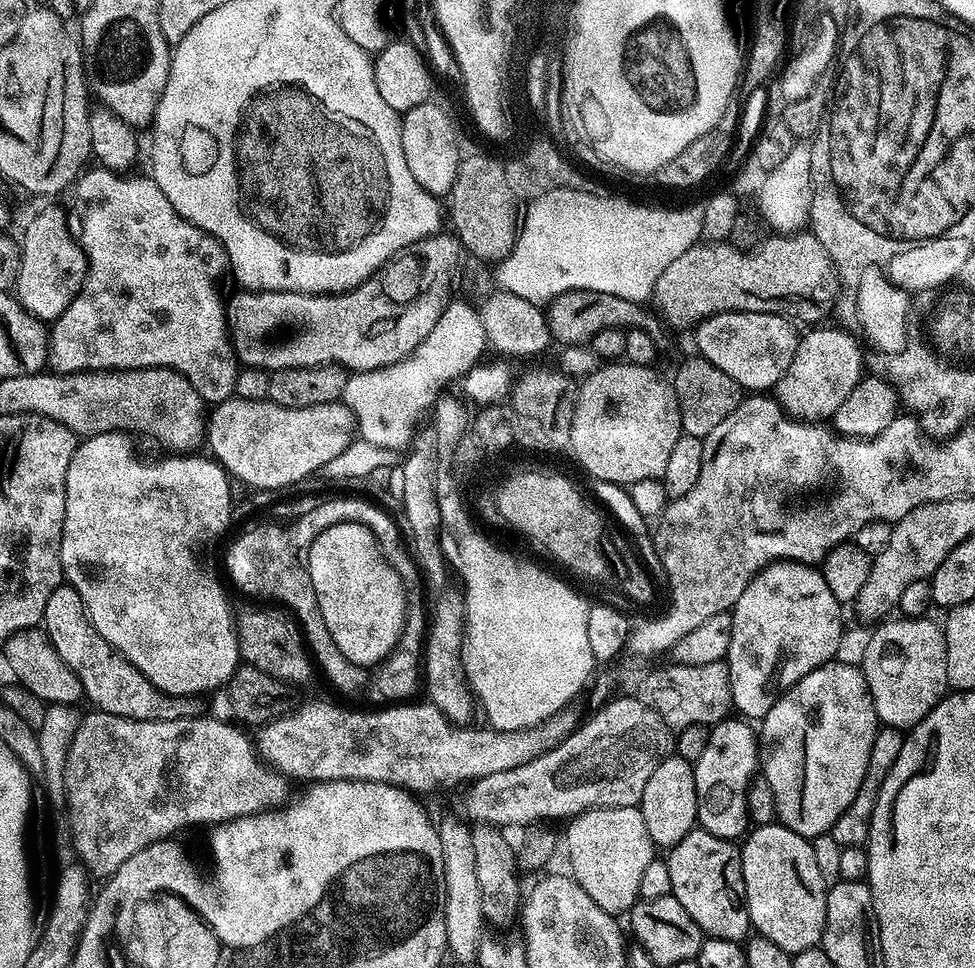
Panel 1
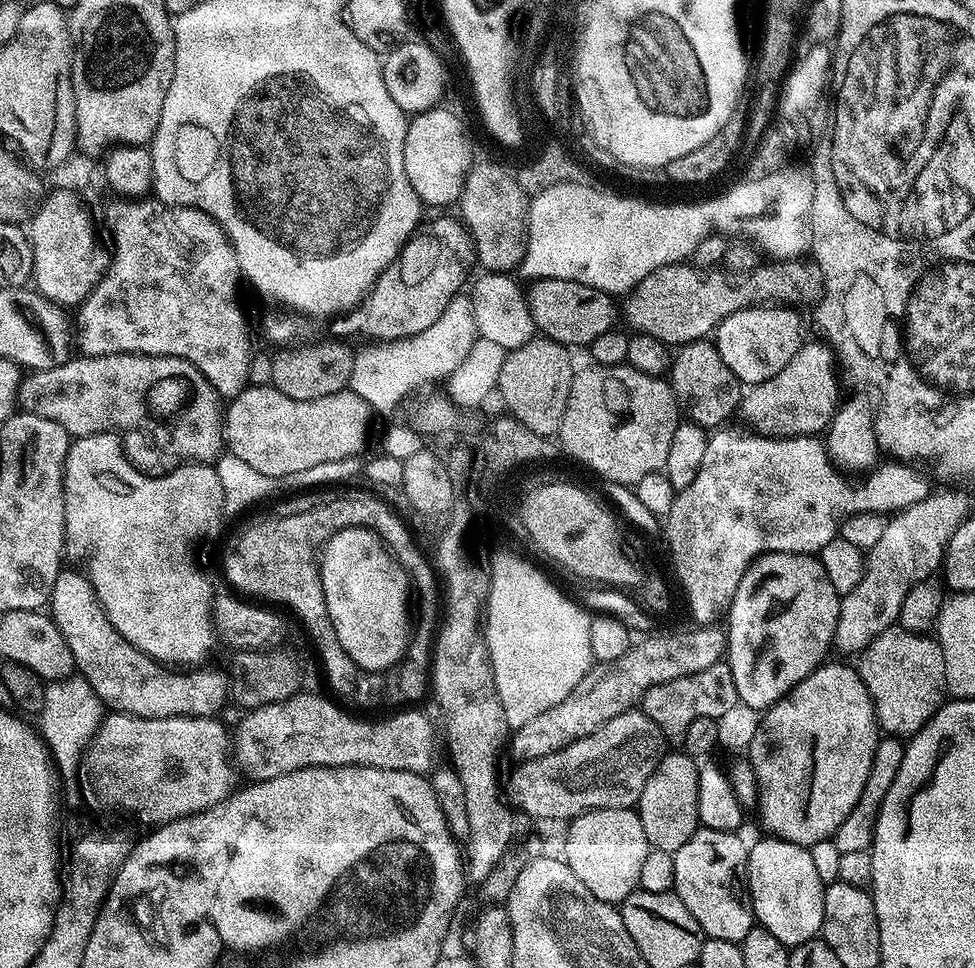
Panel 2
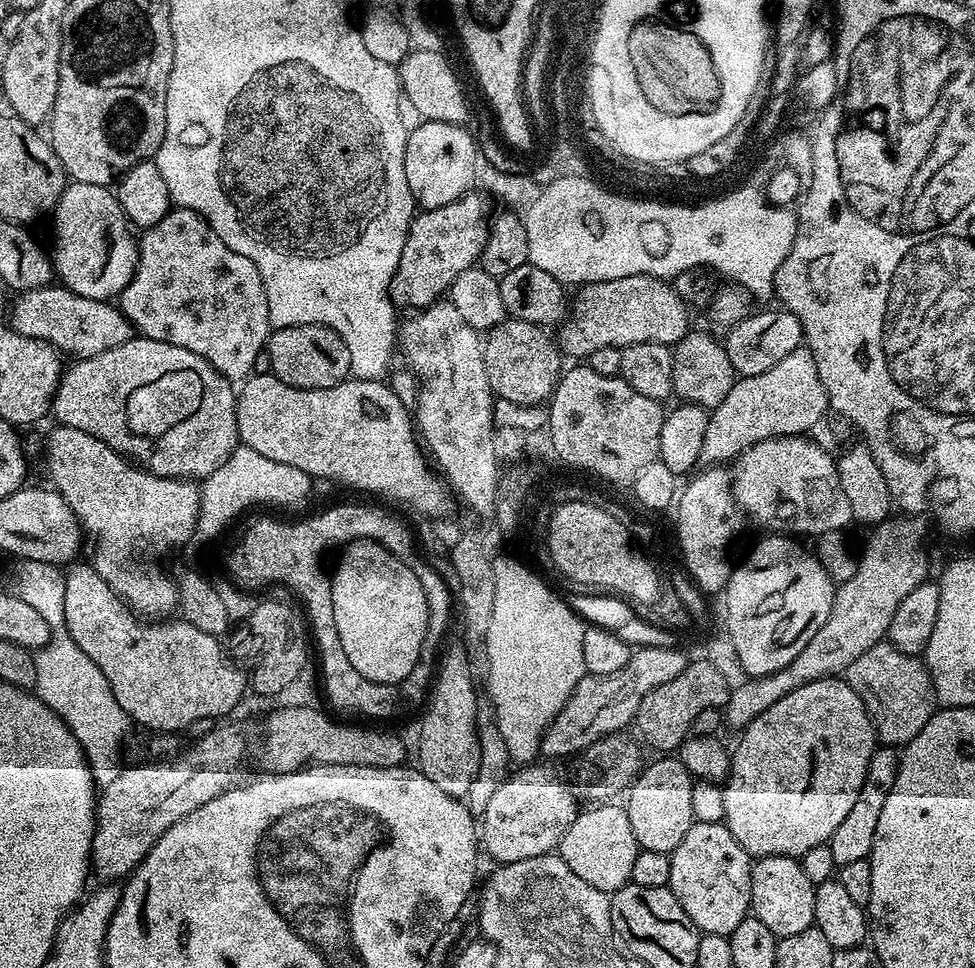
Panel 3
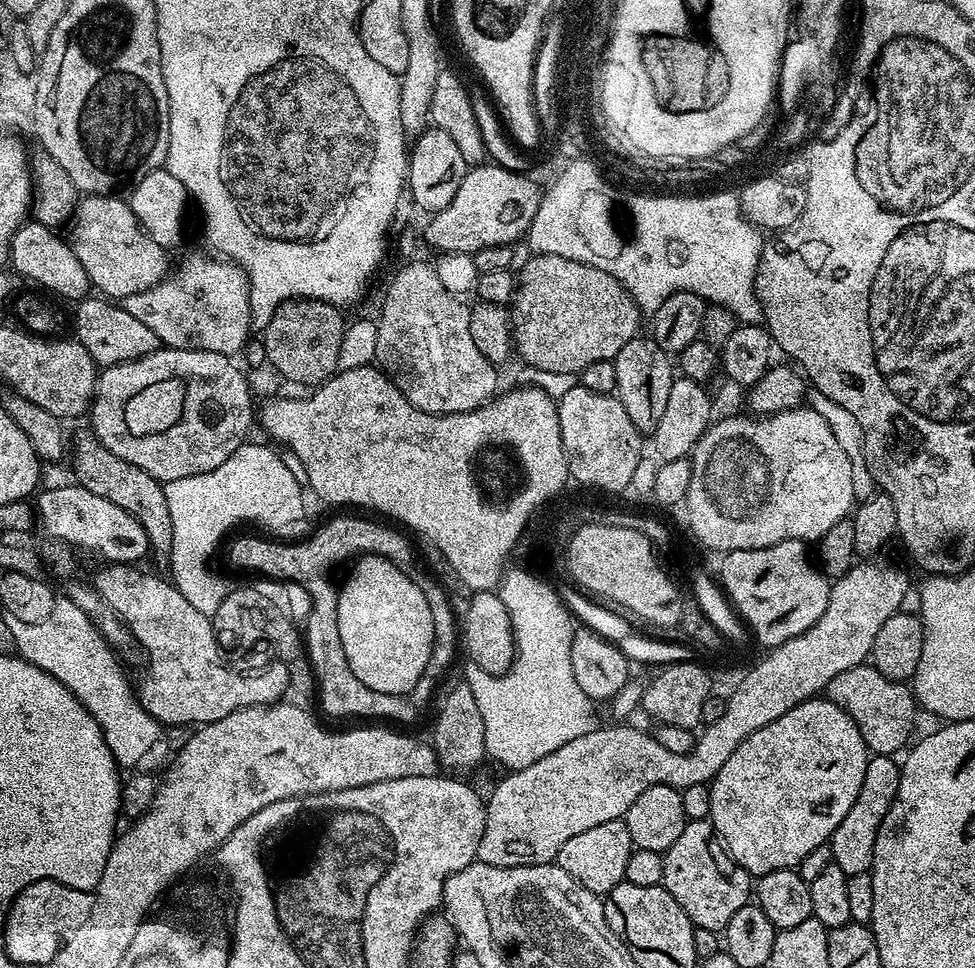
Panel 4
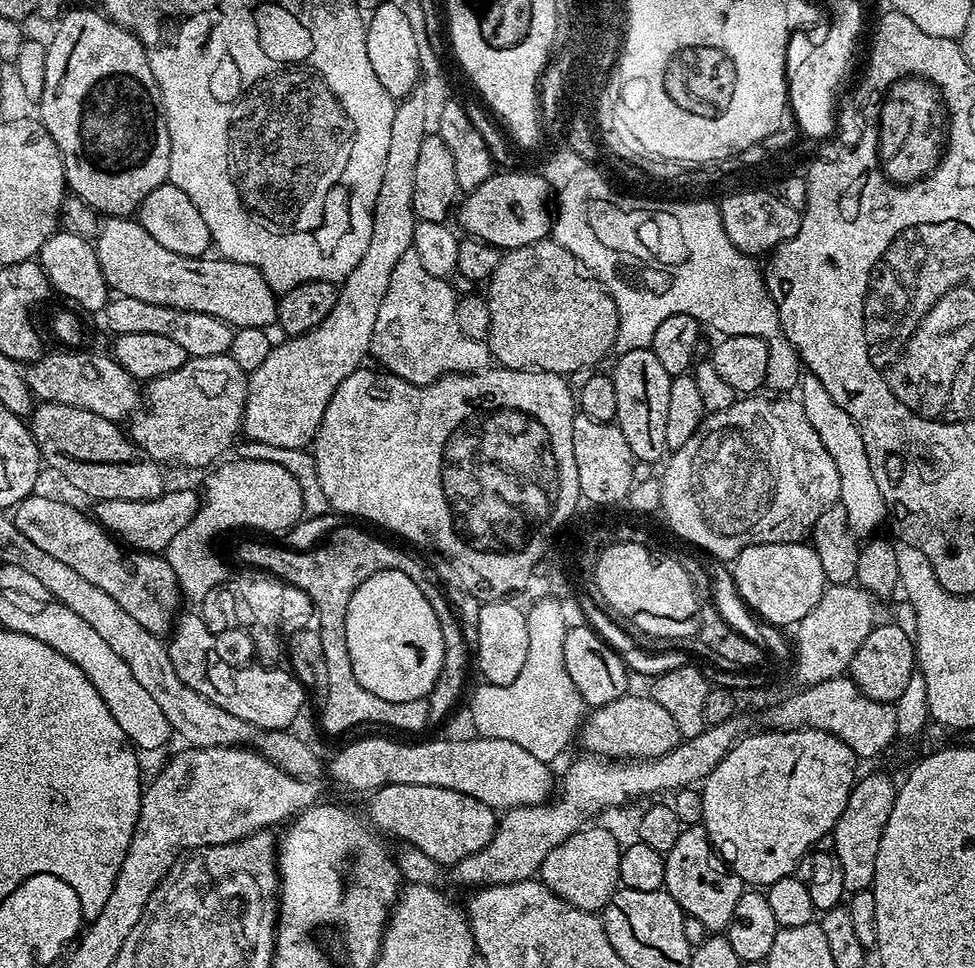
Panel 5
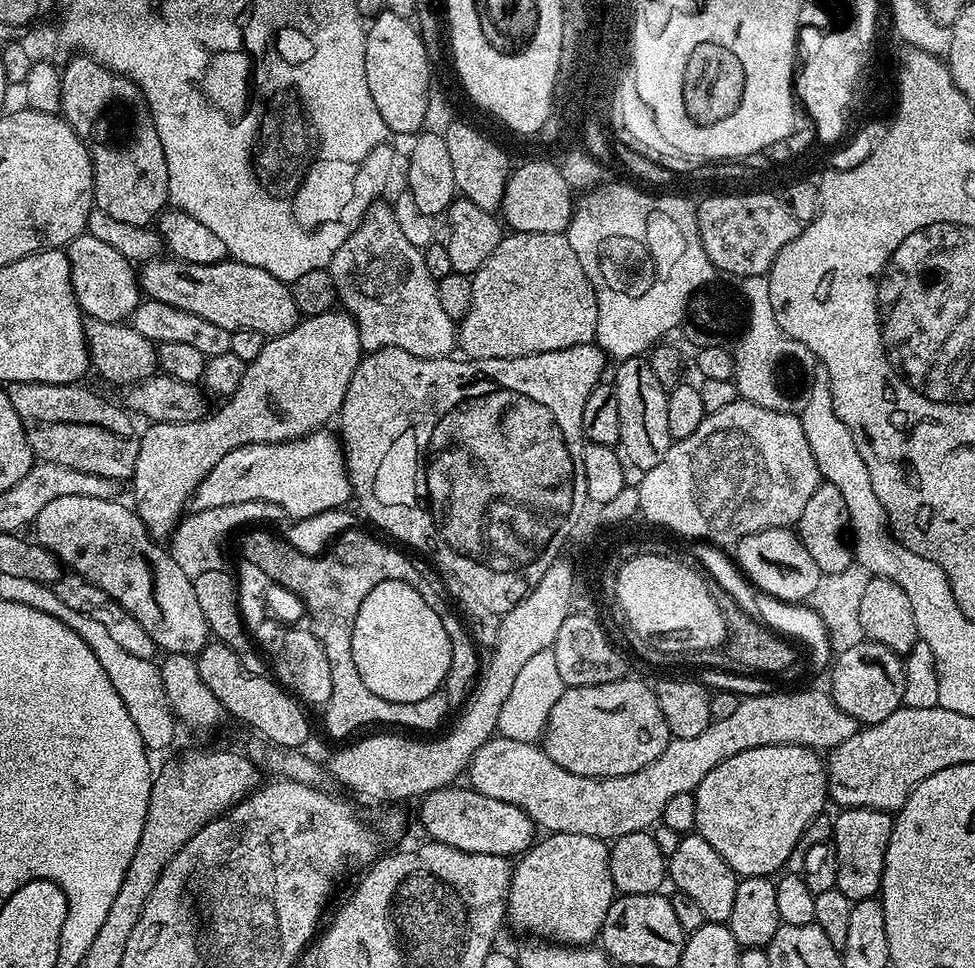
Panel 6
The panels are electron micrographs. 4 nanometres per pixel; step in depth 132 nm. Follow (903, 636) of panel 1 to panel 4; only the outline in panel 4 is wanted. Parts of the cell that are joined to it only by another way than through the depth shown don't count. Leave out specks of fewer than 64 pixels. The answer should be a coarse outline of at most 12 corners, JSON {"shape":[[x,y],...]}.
{"shape":[[865,662],[826,696],[854,718],[869,753],[909,743],[918,701]]}

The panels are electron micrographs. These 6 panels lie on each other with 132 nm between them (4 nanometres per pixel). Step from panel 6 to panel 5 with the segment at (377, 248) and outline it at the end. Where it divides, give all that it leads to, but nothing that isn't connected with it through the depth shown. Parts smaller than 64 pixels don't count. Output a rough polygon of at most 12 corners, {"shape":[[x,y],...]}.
{"shape":[[402,254],[374,322],[377,365],[411,384],[489,367],[449,281]]}

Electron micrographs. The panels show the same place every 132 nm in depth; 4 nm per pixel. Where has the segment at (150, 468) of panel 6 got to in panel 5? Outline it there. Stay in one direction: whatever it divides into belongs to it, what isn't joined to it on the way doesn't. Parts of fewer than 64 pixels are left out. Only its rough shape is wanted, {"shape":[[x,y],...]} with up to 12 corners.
{"shape":[[419,93],[397,103],[370,245],[314,330],[248,376],[243,435],[316,439],[412,246]]}

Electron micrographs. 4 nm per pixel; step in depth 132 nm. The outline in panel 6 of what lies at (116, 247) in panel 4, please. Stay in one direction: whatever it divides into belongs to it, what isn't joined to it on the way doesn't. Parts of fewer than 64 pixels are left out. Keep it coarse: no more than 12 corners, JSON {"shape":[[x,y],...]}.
{"shape":[[231,258],[139,269],[149,300],[230,333],[298,322],[291,287]]}

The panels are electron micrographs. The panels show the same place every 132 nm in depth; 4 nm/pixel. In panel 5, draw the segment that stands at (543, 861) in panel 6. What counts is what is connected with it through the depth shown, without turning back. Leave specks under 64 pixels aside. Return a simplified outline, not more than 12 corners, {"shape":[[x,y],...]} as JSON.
{"shape":[[585,826],[546,854],[538,876],[599,913],[620,884],[622,844]]}

